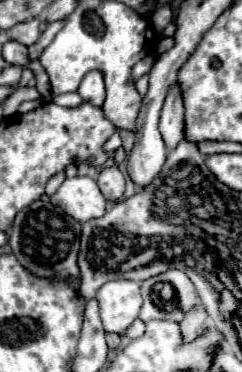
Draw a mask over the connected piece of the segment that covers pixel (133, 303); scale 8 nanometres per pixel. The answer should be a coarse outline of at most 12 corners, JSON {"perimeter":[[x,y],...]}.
{"perimeter":[[107,281],[97,291],[103,329],[125,335],[143,303],[139,283]]}

